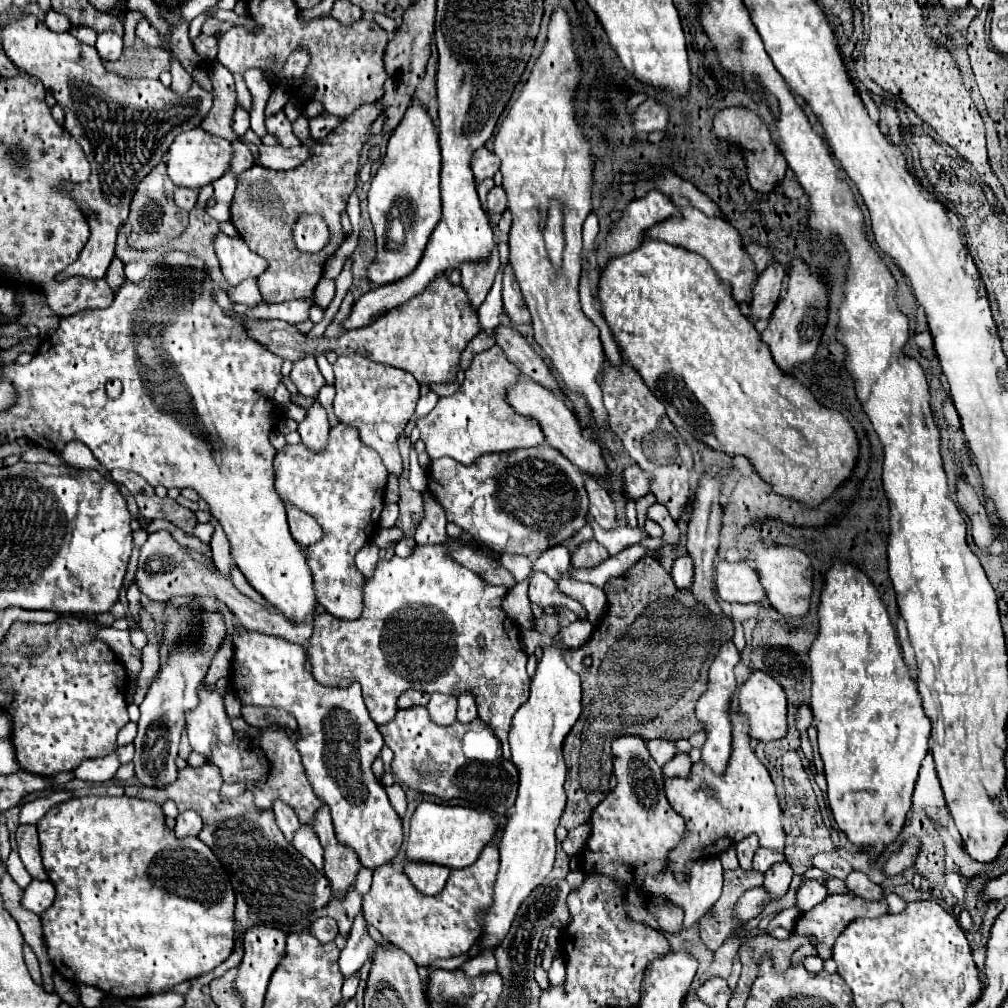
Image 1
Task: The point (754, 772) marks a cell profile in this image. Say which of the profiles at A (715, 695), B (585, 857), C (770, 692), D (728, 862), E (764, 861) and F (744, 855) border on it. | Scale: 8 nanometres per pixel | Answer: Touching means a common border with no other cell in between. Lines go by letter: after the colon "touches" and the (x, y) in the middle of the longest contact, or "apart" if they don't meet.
A: touches (730, 754)
B: touches (676, 813)
C: touches (746, 721)
D: touches (726, 849)
E: touches (770, 849)
F: touches (749, 835)

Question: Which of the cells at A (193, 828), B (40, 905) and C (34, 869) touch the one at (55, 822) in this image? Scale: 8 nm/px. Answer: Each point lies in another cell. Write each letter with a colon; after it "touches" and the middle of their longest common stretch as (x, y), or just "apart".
A: touches (183, 837)
B: touches (54, 896)
C: touches (40, 852)

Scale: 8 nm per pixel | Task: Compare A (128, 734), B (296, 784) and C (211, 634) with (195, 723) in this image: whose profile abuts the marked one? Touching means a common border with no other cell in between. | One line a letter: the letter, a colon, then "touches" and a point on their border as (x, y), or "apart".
A: apart
B: touches (222, 744)
C: touches (195, 707)

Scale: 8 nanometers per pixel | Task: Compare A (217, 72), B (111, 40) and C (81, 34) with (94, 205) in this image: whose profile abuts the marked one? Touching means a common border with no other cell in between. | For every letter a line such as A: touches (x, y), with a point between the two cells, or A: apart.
A: touches (210, 109)
B: touches (98, 54)
C: touches (78, 39)

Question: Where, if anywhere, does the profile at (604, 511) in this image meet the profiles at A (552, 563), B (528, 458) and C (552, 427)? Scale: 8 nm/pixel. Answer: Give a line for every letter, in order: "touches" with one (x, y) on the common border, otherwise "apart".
A: apart
B: touches (586, 493)
C: touches (592, 474)

